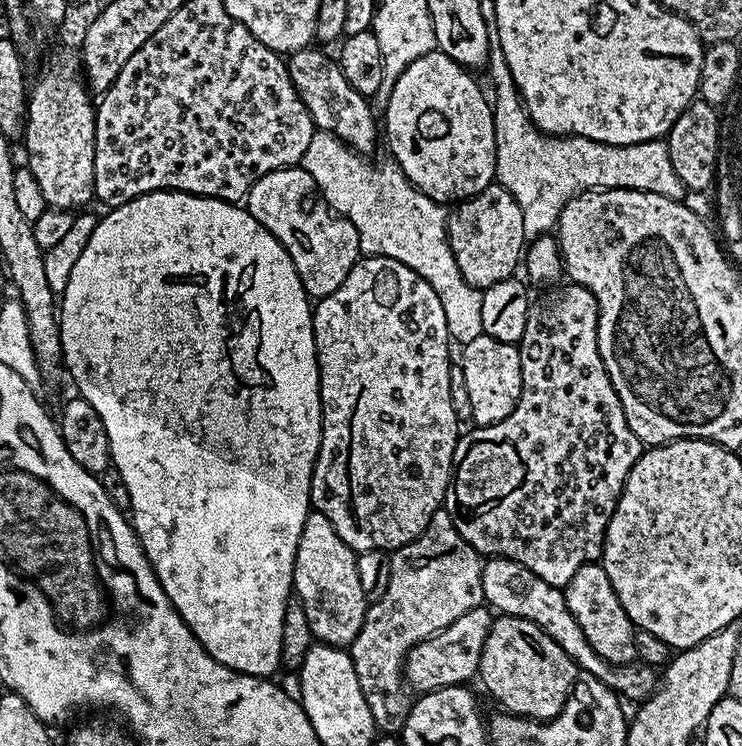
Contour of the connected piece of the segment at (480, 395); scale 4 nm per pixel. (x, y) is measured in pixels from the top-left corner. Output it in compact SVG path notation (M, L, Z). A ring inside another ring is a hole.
M482 335L474 342L463 345L462 365L466 378L466 389L470 398L470 419L472 424L483 426L502 422L516 408L522 390L522 362L520 349L515 344L498 342L494 338Z

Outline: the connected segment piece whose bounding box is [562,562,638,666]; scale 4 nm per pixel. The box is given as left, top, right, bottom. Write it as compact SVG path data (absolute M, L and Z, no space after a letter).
M603 563L582 566L562 591L570 614L574 614L574 622L582 626L586 642L606 663L619 666L631 664L637 659L634 638L638 629L626 610L622 610L622 602L618 602L618 594L614 594L614 586L610 586L610 578Z

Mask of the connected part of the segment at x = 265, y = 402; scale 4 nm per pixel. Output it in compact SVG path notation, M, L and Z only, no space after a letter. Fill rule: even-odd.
M147 192L144 196L123 204L117 208L105 211L96 222L94 234L90 234L90 242L86 242L86 250L78 257L78 263L74 270L70 270L70 282L66 282L66 290L62 294L62 299L58 304L58 315L60 317L60 337L62 338L62 350L64 351L64 368L72 375L72 380L76 383L79 395L102 418L102 426L106 426L106 434L110 438L110 454L112 455L111 467L122 474L126 482L126 490L130 490L130 523L136 530L136 536L140 539L140 545L144 547L146 558L152 564L154 574L166 590L172 605L178 610L178 614L190 626L190 630L198 638L198 642L217 660L220 664L225 664L227 668L232 668L235 672L245 672L247 676L258 676L261 678L275 677L276 668L281 667L282 654L282 630L283 612L286 610L287 600L292 592L292 571L294 570L294 558L298 550L298 538L302 538L302 526L306 522L310 511L310 497L312 494L312 471L316 465L316 455L320 449L320 367L316 361L316 343L312 333L313 305L310 297L302 286L298 270L286 254L286 250L262 226L251 214L247 207L236 202L226 200L215 200L212 196L195 196L189 192Z

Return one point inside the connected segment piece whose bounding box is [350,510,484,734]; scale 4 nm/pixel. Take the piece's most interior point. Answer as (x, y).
(437, 577)

